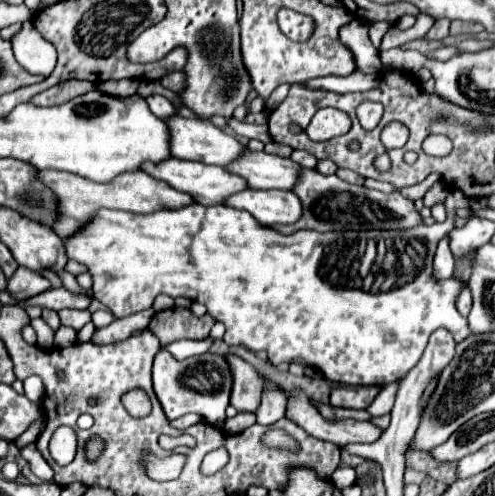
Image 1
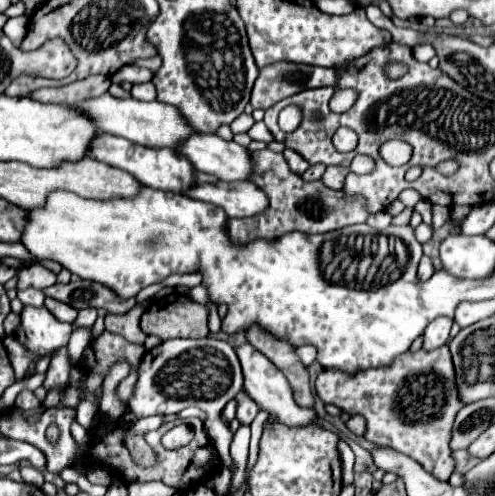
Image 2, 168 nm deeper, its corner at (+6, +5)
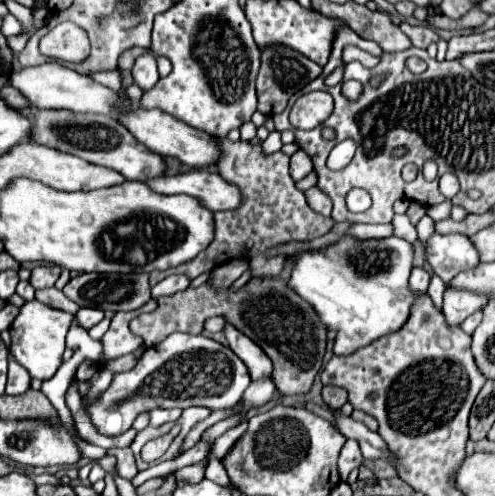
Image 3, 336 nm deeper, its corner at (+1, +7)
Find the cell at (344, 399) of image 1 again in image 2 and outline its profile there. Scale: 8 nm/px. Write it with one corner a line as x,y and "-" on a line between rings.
447,344
433,352
405,352
389,368
361,370
353,376
337,374
337,370
323,370
315,382
315,390
325,404
335,404
347,414
365,416
367,440
399,450
417,460
433,476
449,480
455,466
449,438
461,402
457,402
457,390
453,390
453,364

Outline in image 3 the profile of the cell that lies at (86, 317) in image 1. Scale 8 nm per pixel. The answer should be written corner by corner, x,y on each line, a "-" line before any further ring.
46,288
46,290
36,290
36,300
46,304
46,306
52,306
52,308
58,308
58,310
66,310
70,314
76,314
78,312
78,304
74,304
70,298
64,296
62,290
58,288

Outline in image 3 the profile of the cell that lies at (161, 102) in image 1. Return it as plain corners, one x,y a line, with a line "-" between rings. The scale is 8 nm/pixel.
146,52
146,54
138,56
134,62
134,68
132,68
132,74
134,74
134,82
142,90
150,90
158,82
158,70
156,70
154,54

